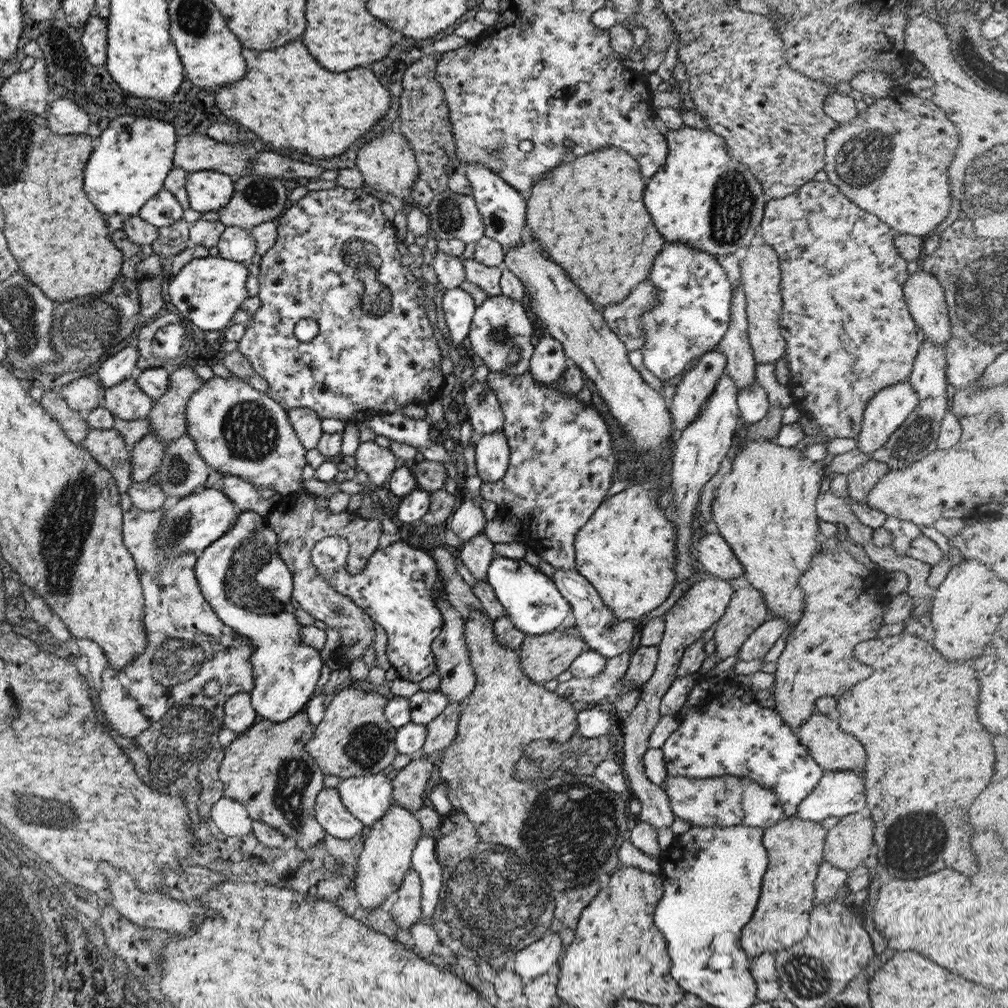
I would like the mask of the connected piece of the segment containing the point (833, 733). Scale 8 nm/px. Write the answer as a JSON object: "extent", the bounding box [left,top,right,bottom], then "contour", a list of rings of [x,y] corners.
{"extent":[796,711,865,772],"contour":[[[816,711],[812,712],[812,715],[802,725],[798,726],[796,735],[799,742],[809,751],[812,759],[822,768],[823,772],[859,771],[859,768],[863,768],[863,764],[865,764],[865,754],[863,754],[861,744],[853,736],[847,736],[840,729],[838,721],[833,720],[829,715]]]}

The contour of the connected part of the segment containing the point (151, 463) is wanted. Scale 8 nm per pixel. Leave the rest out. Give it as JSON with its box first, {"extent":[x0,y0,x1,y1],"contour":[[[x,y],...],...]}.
{"extent":[131,433,169,482],"contour":[[[147,433],[131,446],[132,482],[147,481],[159,468],[165,447],[169,442],[160,441],[153,433]]]}

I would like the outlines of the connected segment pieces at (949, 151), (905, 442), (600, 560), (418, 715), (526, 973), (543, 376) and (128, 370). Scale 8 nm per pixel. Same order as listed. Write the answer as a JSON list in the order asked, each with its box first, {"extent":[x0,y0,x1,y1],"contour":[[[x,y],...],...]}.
[{"extent":[824,87,959,237],"contour":[[[893,87],[887,98],[875,100],[865,112],[837,125],[825,139],[824,165],[827,180],[856,208],[875,216],[899,234],[924,237],[947,216],[949,212],[949,184],[947,168],[959,147],[958,130],[931,100],[906,95],[906,91]]]},{"extent":[870,339,949,469],"contour":[[[923,339],[907,382],[912,391],[917,395],[918,403],[906,416],[903,424],[896,428],[887,440],[870,454],[870,458],[886,464],[889,469],[902,469],[917,460],[921,460],[928,452],[936,448],[936,438],[940,429],[941,419],[949,411],[947,406],[946,391],[948,384],[945,378],[946,360],[944,349],[936,345],[932,340]]]},{"extent":[574,477,676,622],"contour":[[[643,477],[633,480],[620,492],[603,499],[591,513],[585,524],[576,532],[574,538],[574,570],[597,592],[599,598],[609,608],[615,620],[636,622],[664,602],[669,595],[675,594],[675,539],[676,528],[667,518],[664,510],[655,502],[661,494],[661,484],[657,477]]]},{"extent":[407,689,448,725],"contour":[[[439,689],[423,692],[418,690],[407,698],[410,721],[415,724],[426,725],[433,720],[448,704],[447,697]]]},{"extent":[511,933,564,986],"contour":[[[545,933],[513,955],[511,969],[524,986],[541,975],[556,971],[564,949],[557,933]]]},{"extent":[528,334,568,385],"contour":[[[545,334],[541,335],[528,360],[528,371],[533,380],[540,385],[553,385],[563,374],[568,360],[561,343]]]},{"extent":[95,346,137,390],"contour":[[[136,346],[124,347],[99,365],[95,376],[100,380],[104,390],[134,375],[137,363],[135,348]]]}]

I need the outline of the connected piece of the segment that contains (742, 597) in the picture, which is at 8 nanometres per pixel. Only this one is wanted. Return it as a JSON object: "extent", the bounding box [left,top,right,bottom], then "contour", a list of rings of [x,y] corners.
{"extent":[713,585,767,660],"contour":[[[749,585],[733,591],[713,632],[717,656],[723,660],[737,654],[745,639],[766,619],[767,605],[759,591]]]}

